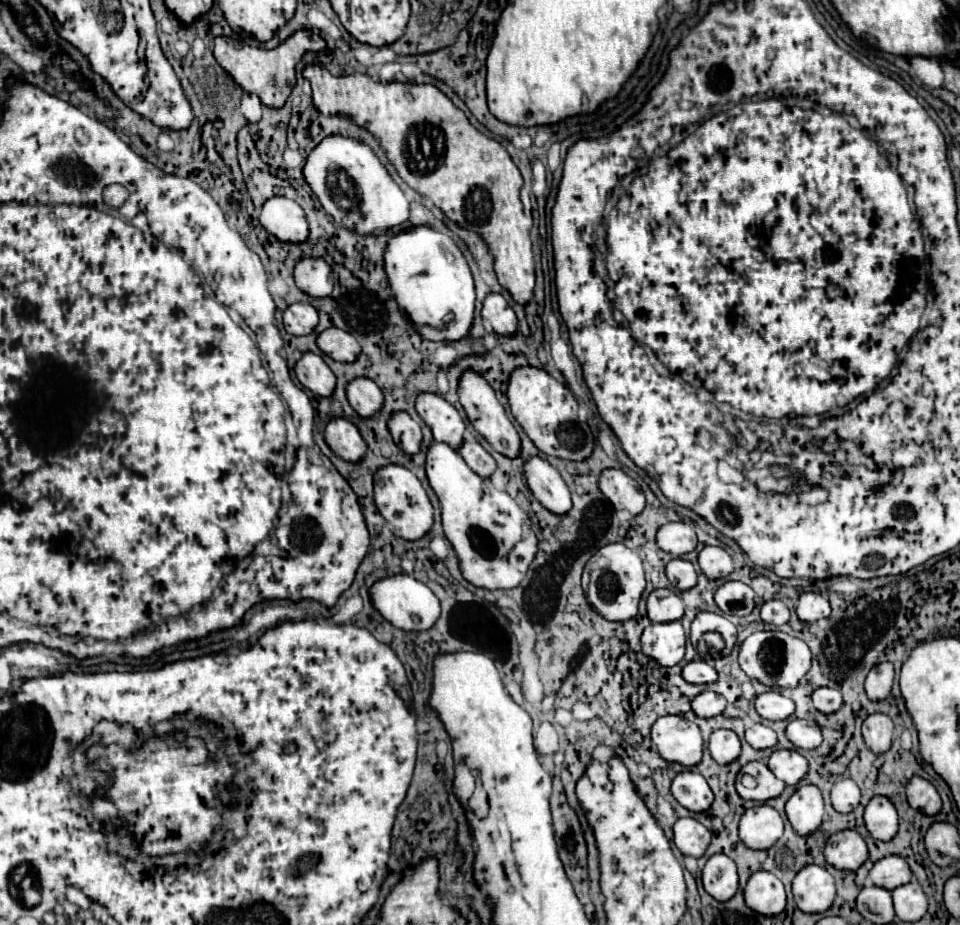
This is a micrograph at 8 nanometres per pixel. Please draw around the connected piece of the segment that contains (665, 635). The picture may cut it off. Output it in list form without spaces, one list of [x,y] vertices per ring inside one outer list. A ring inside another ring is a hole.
[[[678,620],[650,624],[642,634],[642,652],[662,666],[674,666],[684,658],[684,628]]]

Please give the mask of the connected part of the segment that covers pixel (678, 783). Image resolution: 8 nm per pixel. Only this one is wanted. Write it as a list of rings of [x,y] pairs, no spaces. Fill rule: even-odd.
[[[692,770],[676,774],[676,778],[672,780],[672,796],[690,812],[704,812],[714,800],[708,782]]]

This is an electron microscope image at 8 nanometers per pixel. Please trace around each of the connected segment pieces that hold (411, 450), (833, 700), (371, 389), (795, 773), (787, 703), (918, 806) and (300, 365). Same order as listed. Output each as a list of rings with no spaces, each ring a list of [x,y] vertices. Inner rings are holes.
[[[394,412],[388,420],[388,430],[394,442],[408,454],[416,454],[420,450],[422,432],[420,426],[410,418],[408,412]]]
[[[816,688],[812,692],[812,700],[814,700],[814,706],[816,710],[824,712],[824,714],[832,714],[836,710],[840,710],[842,706],[842,694],[836,690],[836,688]]]
[[[356,378],[348,384],[346,396],[350,406],[362,416],[370,418],[382,408],[382,390],[370,378]]]
[[[774,750],[768,758],[768,768],[782,782],[798,784],[808,770],[808,762],[796,750]]]
[[[774,690],[758,694],[754,706],[764,720],[786,720],[794,714],[794,702]]]
[[[912,776],[906,784],[906,796],[908,796],[908,802],[914,810],[922,812],[922,814],[928,814],[928,816],[934,816],[940,812],[942,808],[942,800],[936,792],[936,788],[920,778],[920,776]]]
[[[304,352],[302,358],[294,366],[294,374],[302,386],[312,390],[318,396],[330,396],[336,386],[336,376],[322,360],[322,356],[314,352]]]

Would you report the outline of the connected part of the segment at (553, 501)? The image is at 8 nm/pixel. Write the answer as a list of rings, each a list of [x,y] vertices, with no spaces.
[[[532,456],[524,464],[524,474],[528,486],[536,500],[554,514],[564,514],[570,510],[570,492],[560,472],[544,458]]]

